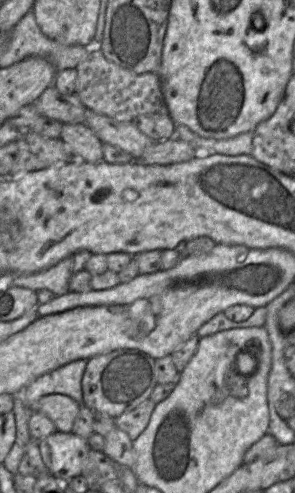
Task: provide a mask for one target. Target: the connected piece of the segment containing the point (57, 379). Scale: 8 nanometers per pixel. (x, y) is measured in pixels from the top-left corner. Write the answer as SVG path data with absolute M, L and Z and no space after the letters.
M88 359L69 362L47 372L25 387L26 405L35 410L39 399L49 394L64 394L83 404L82 378Z

